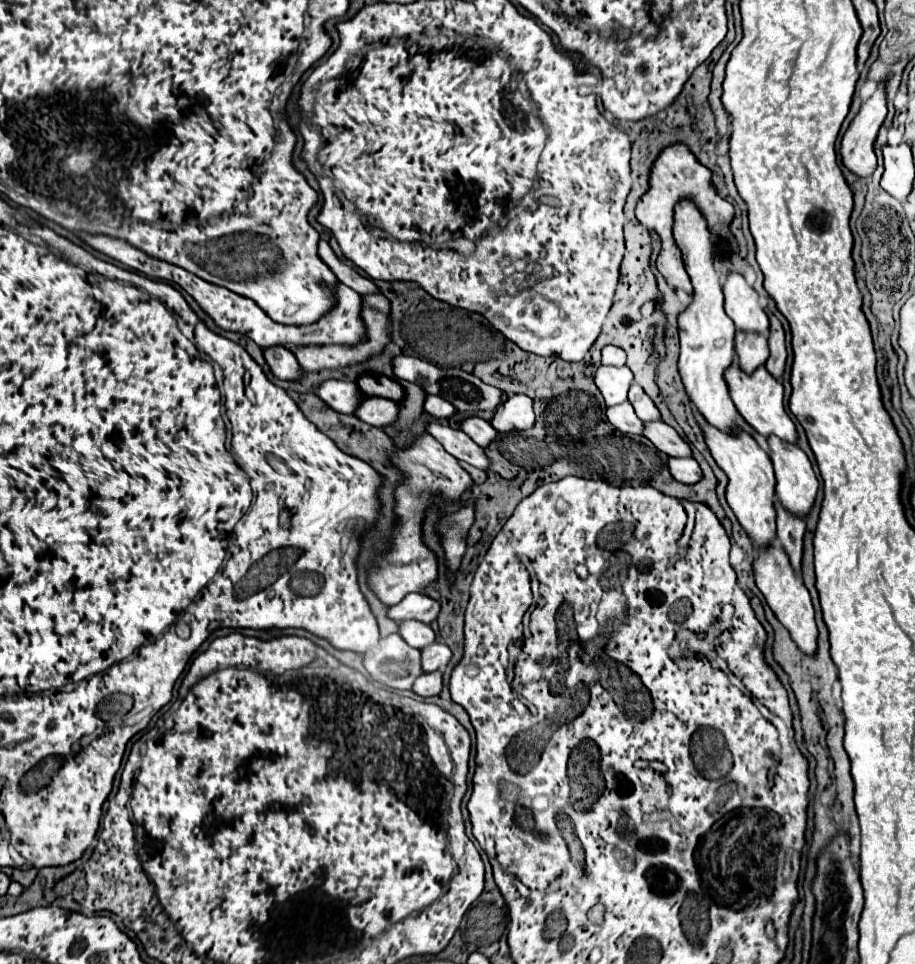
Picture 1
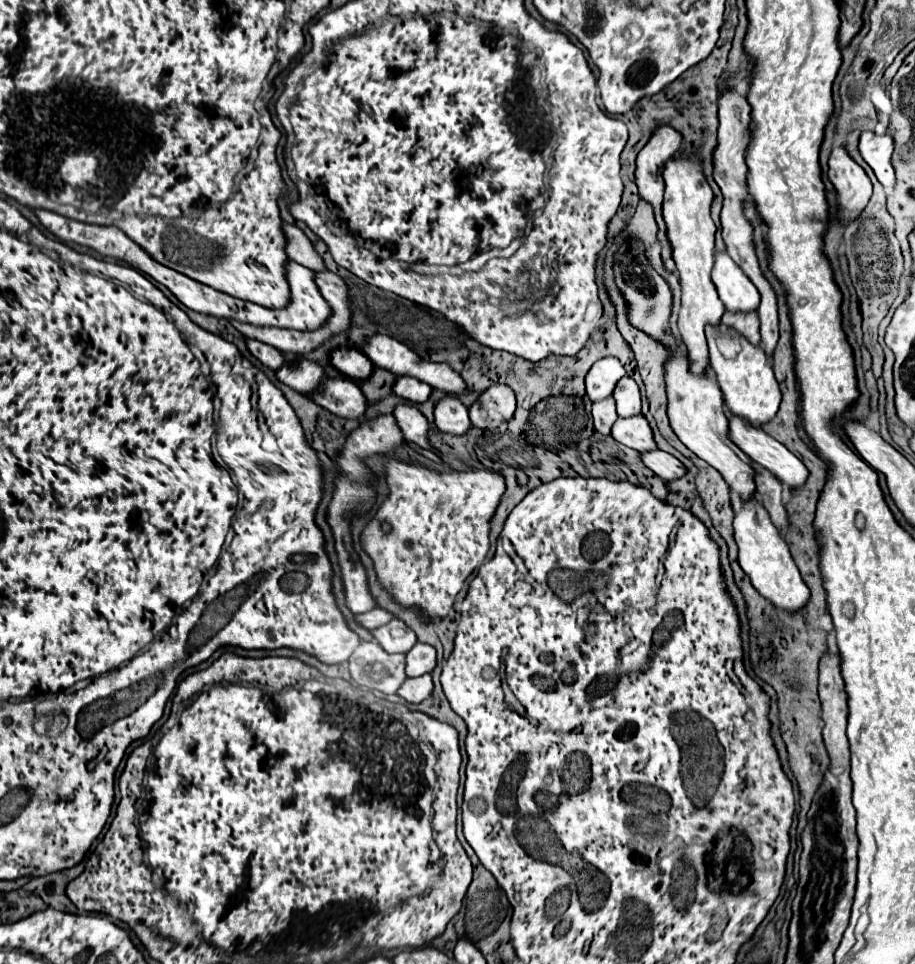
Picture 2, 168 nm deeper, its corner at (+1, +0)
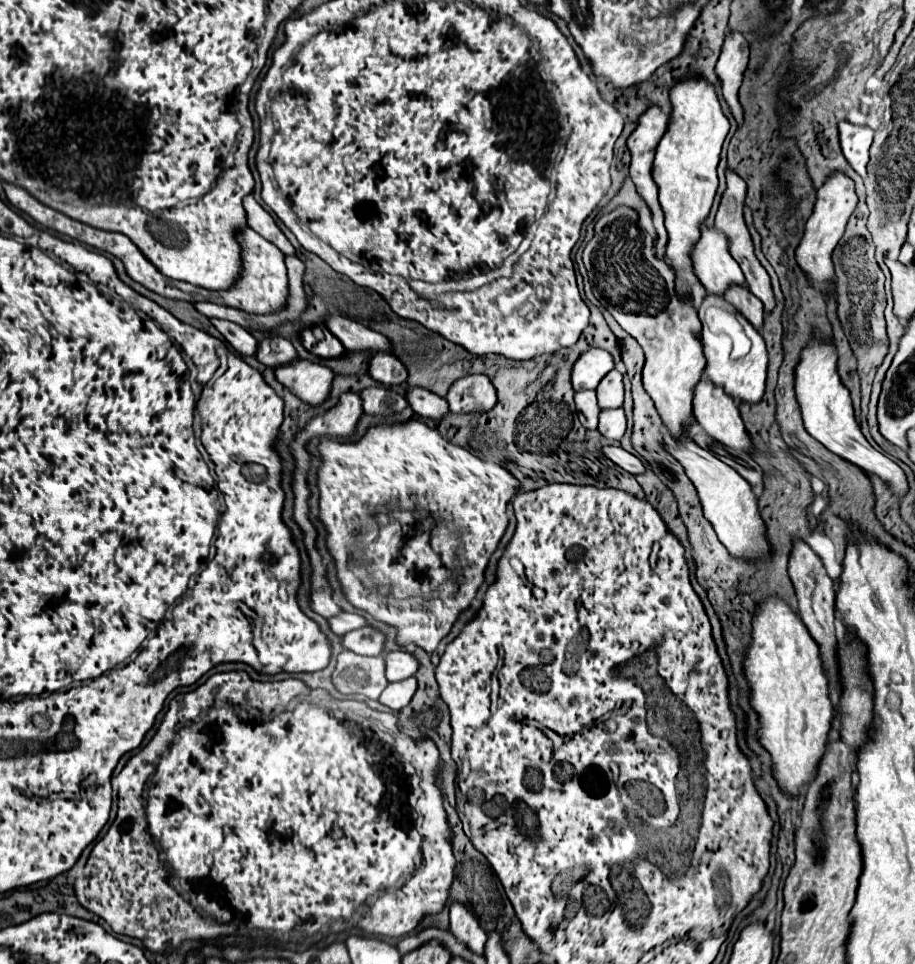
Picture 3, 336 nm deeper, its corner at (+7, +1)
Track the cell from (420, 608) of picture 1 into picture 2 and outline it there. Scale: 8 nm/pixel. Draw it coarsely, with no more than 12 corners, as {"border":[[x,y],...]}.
{"border":[[376,607],[356,615],[366,629],[394,619],[394,613]]}

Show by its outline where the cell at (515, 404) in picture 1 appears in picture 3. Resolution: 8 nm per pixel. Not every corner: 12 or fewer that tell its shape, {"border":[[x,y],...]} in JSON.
{"border":[[488,376],[458,378],[446,402],[450,412],[488,412],[496,390]]}

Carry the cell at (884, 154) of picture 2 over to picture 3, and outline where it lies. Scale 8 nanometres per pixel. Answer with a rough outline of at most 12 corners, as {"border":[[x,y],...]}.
{"border":[[838,122],[848,164],[864,178],[874,132]]}

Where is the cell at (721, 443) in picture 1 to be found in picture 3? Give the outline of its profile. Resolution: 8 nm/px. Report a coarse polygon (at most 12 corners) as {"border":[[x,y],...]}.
{"border":[[630,206],[594,224],[592,294],[646,354],[668,432],[692,426],[700,320]]}

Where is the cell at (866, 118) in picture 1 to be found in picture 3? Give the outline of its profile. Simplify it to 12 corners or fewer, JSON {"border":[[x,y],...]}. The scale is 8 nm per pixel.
{"border":[[836,172],[818,190],[796,248],[810,284],[836,298],[832,250],[856,208]]}

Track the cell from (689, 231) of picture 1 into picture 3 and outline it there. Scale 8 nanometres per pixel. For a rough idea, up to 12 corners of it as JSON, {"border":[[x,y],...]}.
{"border":[[686,76],[652,164],[678,292],[718,188],[730,122],[714,86]]}

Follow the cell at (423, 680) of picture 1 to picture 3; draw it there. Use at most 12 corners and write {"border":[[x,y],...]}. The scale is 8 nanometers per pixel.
{"border":[[414,678],[388,684],[378,700],[402,710],[414,696]]}

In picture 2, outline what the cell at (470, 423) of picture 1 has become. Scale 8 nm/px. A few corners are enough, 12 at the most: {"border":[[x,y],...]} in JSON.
{"border":[[452,395],[434,409],[434,425],[450,435],[472,427],[468,409]]}

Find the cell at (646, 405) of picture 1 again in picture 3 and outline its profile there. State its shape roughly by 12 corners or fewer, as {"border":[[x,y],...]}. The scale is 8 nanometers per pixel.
{"border":[[610,370],[596,388],[598,406],[620,408],[622,374]]}

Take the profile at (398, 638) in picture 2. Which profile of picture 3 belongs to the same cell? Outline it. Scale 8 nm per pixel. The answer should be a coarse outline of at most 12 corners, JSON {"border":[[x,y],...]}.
{"border":[[364,626],[342,636],[342,648],[384,656],[384,634]]}

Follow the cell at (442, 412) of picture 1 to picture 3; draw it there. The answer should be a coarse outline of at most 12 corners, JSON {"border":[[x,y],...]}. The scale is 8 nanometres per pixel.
{"border":[[374,354],[368,374],[382,384],[402,384],[406,368],[392,354]]}

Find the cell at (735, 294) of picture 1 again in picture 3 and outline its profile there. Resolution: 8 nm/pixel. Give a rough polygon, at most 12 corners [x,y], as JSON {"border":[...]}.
{"border":[[702,226],[692,268],[708,294],[724,294],[744,274],[730,240]]}

